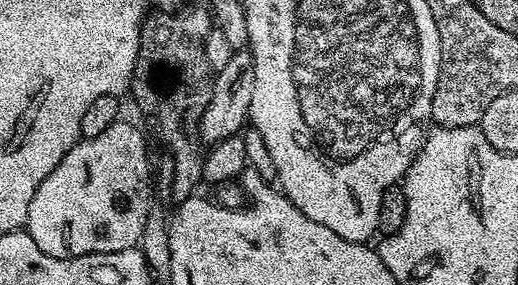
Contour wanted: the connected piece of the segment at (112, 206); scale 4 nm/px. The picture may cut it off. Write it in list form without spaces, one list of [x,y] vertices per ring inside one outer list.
[[[119,118],[115,124],[108,126],[104,134],[96,138],[82,138],[64,154],[60,166],[40,182],[32,202],[28,202],[28,218],[24,231],[30,235],[32,242],[52,258],[83,256],[97,252],[115,252],[128,250],[137,245],[142,236],[145,219],[152,203],[152,160],[146,153],[146,140],[142,132],[126,118]]]

